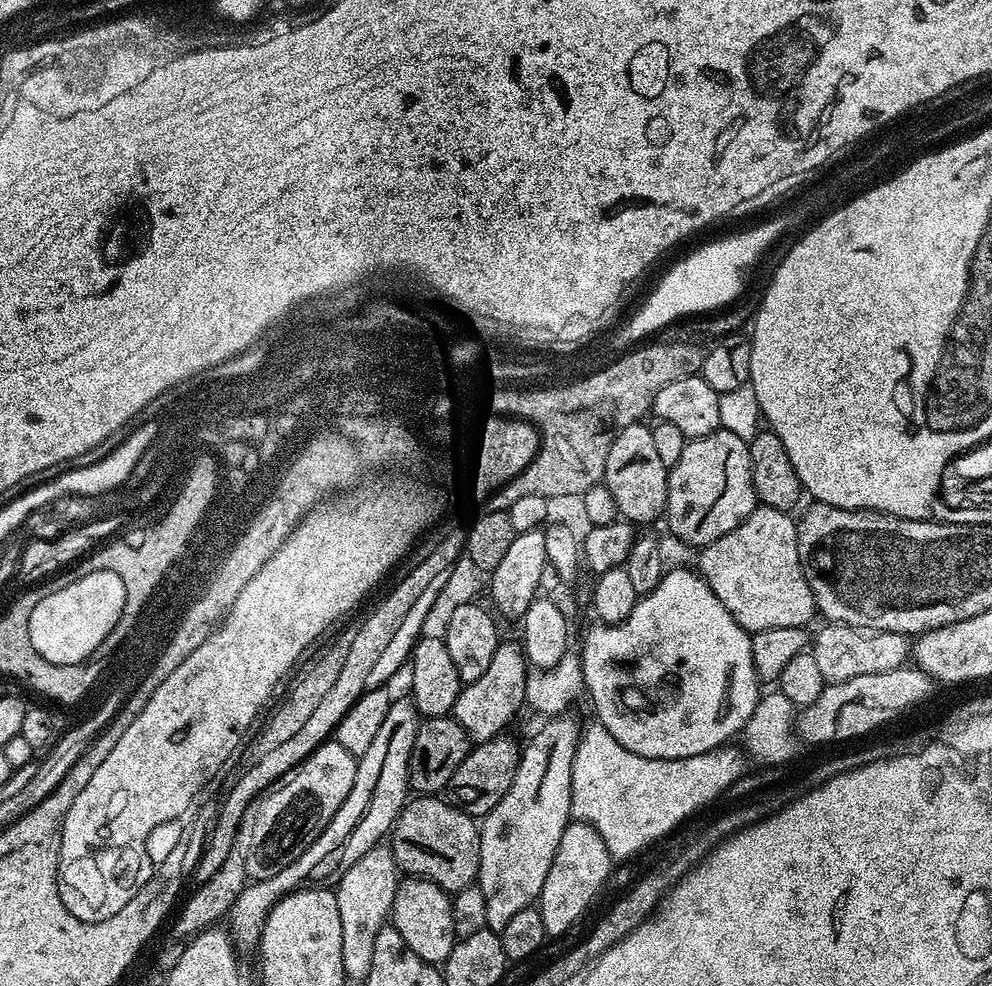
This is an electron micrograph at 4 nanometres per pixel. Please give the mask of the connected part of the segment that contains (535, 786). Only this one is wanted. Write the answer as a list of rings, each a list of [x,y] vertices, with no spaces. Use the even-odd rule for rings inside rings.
[[[560,714],[555,718],[545,720],[548,721],[541,726],[540,732],[534,733],[533,736],[529,738],[528,745],[526,743],[523,745],[520,761],[518,762],[518,770],[514,774],[514,782],[510,782],[510,790],[506,790],[502,802],[498,802],[498,806],[494,806],[494,810],[490,810],[485,814],[478,824],[480,829],[480,874],[478,877],[478,886],[482,890],[482,898],[486,898],[486,925],[497,934],[506,926],[506,922],[510,922],[510,918],[514,918],[514,914],[531,908],[537,903],[540,891],[542,890],[542,882],[546,882],[546,874],[550,874],[550,862],[554,862],[554,854],[558,850],[558,842],[562,842],[562,830],[566,830],[566,826],[573,819],[570,778],[572,777],[574,750],[580,741],[582,724],[581,721],[576,721],[575,718],[572,717],[572,714]]]

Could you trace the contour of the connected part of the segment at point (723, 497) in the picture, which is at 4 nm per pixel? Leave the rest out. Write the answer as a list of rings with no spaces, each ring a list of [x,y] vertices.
[[[723,430],[711,432],[708,436],[689,439],[682,450],[682,458],[668,469],[668,507],[666,521],[668,528],[684,544],[693,544],[696,550],[702,549],[710,542],[730,534],[758,506],[756,491],[752,485],[752,467],[748,453],[749,441],[738,438]]]

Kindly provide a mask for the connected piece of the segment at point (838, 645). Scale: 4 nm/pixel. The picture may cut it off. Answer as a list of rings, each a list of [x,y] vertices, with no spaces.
[[[845,624],[823,625],[810,640],[810,651],[818,670],[822,673],[825,684],[846,682],[858,678],[858,674],[882,674],[882,670],[894,670],[905,667],[910,660],[909,637],[886,630],[870,630],[862,626]]]

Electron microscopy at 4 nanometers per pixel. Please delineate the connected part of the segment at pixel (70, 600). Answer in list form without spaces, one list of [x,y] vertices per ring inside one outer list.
[[[98,570],[94,574],[86,574],[86,578],[78,578],[78,582],[74,582],[71,586],[62,586],[60,592],[46,594],[46,597],[48,597],[48,600],[45,604],[40,604],[40,609],[32,616],[32,640],[35,641],[36,648],[40,652],[45,652],[45,654],[49,655],[51,660],[58,660],[61,664],[76,664],[83,658],[91,657],[97,649],[101,648],[110,625],[122,614],[123,603],[126,602],[126,586],[122,586],[122,578],[118,578],[118,574],[114,574],[110,570]]]

